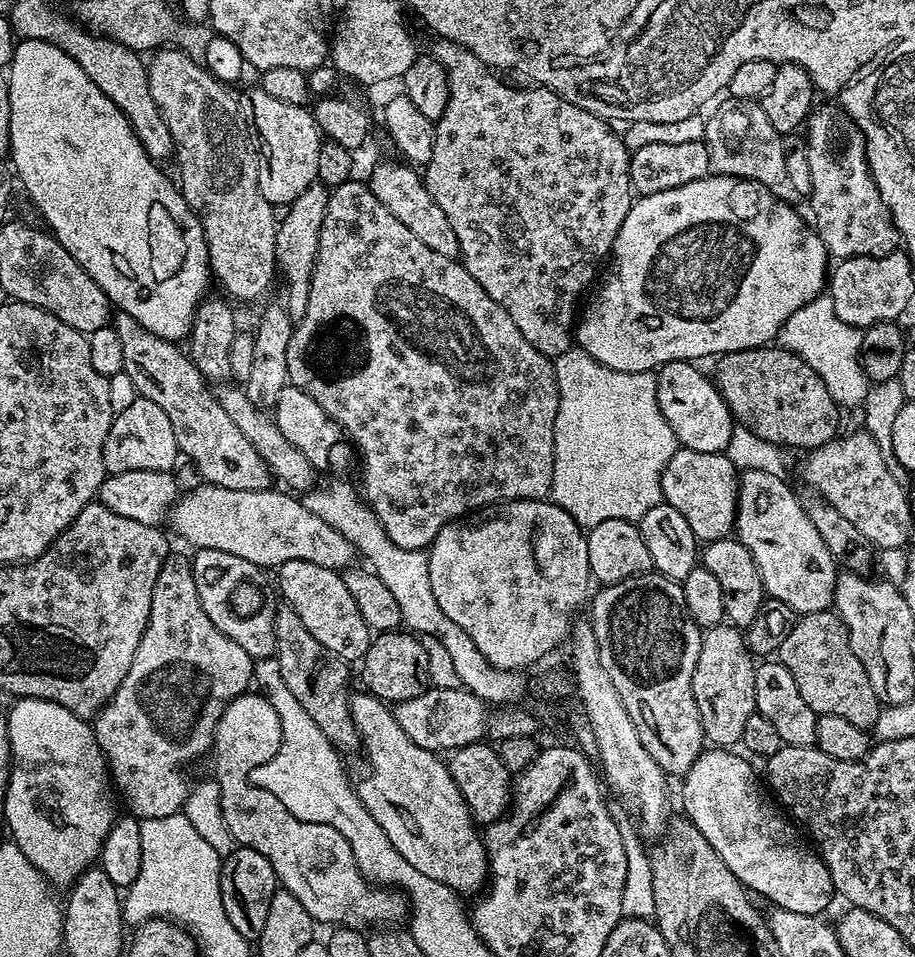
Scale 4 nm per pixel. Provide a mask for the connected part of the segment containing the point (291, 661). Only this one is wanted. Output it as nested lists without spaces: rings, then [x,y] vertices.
[[[287,606],[277,607],[274,618],[274,638],[276,639],[276,651],[274,663],[280,667],[282,679],[286,686],[302,702],[306,714],[314,718],[318,730],[326,734],[326,738],[341,753],[347,754],[361,747],[360,734],[352,717],[352,696],[348,692],[348,668],[349,665],[339,660],[306,626],[302,626],[302,618],[294,609]]]

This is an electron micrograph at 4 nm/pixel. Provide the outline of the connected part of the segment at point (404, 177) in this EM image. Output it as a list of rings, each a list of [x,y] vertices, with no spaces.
[[[399,163],[380,164],[373,170],[370,179],[372,192],[382,206],[386,206],[386,210],[390,210],[402,226],[407,226],[426,246],[430,246],[430,250],[438,250],[438,254],[443,256],[459,257],[458,237],[454,234],[454,226],[450,226],[450,218],[446,218],[442,206],[430,198],[430,190],[424,184],[421,173],[407,163]]]

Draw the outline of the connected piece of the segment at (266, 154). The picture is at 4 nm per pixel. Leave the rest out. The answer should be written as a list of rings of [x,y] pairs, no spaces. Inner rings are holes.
[[[258,86],[247,90],[246,108],[254,125],[255,135],[264,139],[258,170],[258,186],[262,198],[266,198],[266,202],[274,206],[293,204],[311,184],[317,183],[322,133],[316,125],[316,117],[305,105],[282,102],[282,98],[273,98]]]

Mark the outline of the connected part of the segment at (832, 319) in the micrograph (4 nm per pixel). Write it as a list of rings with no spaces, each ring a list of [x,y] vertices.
[[[818,295],[798,310],[794,310],[794,314],[790,314],[784,327],[780,329],[778,340],[783,347],[801,356],[815,370],[818,378],[826,382],[826,390],[830,390],[834,402],[841,409],[859,409],[863,405],[870,389],[869,378],[860,362],[863,331],[842,322],[842,318],[834,314],[831,296]]]

